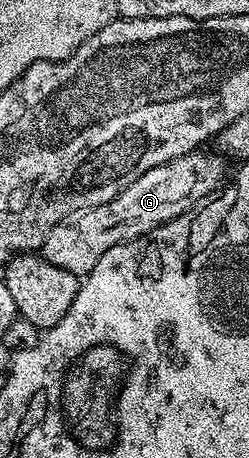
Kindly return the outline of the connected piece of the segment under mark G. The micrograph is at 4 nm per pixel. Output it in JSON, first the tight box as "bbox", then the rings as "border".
{"bbox":[41,149,227,277],"border":[[[207,149],[190,151],[189,154],[177,157],[165,165],[157,165],[153,169],[141,173],[141,177],[137,177],[137,181],[133,181],[133,185],[121,189],[121,193],[117,193],[117,197],[113,197],[113,201],[105,201],[101,205],[93,205],[89,209],[77,209],[77,213],[69,213],[69,217],[57,221],[57,225],[53,225],[53,229],[45,237],[41,248],[43,258],[48,259],[53,265],[57,265],[57,269],[69,269],[69,273],[83,277],[93,269],[93,265],[97,265],[97,261],[101,261],[101,257],[105,257],[105,253],[109,253],[109,249],[113,249],[113,245],[121,245],[128,243],[131,239],[139,239],[143,235],[148,235],[155,227],[172,223],[174,219],[183,219],[186,216],[186,211],[194,212],[202,204],[199,203],[202,199],[209,198],[218,189],[227,167],[222,163],[224,160],[218,154],[215,155],[210,155]]]}

